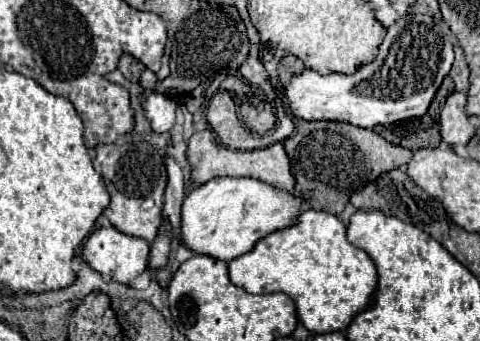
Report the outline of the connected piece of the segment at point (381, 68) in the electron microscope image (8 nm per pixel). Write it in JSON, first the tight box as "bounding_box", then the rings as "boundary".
{"bounding_box":[284,16,452,128],"boundary":[[[404,16],[388,28],[380,44],[380,54],[372,64],[360,66],[350,76],[322,76],[314,70],[304,70],[300,76],[292,76],[290,84],[284,88],[284,98],[296,118],[336,120],[360,128],[374,128],[376,124],[424,116],[444,76],[450,72],[452,62],[452,40],[432,16]]]}

